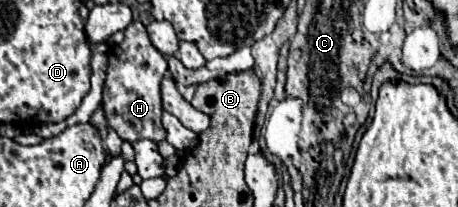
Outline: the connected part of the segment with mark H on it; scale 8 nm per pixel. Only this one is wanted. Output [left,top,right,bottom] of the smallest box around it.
[102,19,168,143]

